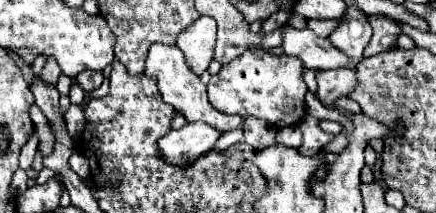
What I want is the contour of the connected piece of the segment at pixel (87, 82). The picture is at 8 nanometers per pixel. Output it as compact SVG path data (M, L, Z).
M85 70L83 74L77 74L77 76L75 76L75 82L79 82L79 86L81 86L83 90L91 92L91 90L95 90L95 88L101 86L101 82L103 82L103 72L99 72L99 70Z

